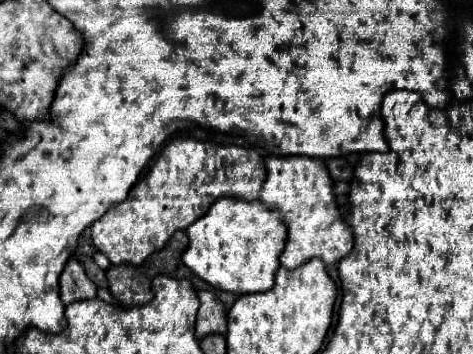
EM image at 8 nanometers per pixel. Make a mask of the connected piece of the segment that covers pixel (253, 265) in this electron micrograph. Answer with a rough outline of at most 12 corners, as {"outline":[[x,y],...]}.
{"outline":[[217,199],[183,263],[231,293],[273,287],[287,227],[257,201]]}

